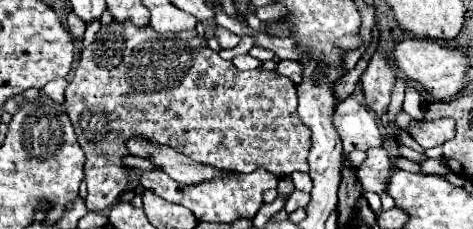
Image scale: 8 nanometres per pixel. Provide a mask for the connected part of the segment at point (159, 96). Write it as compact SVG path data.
M112 21L100 27L94 43L82 51L74 79L66 87L66 113L72 117L78 143L86 155L86 207L96 213L104 211L114 205L126 189L126 169L120 159L128 155L124 141L132 137L132 133L166 143L198 163L224 171L250 173L262 167L270 173L278 173L278 177L288 177L294 171L308 173L306 155L310 129L298 119L296 105L296 85L288 81L288 77L276 77L264 69L240 71L230 61L220 59L210 47L198 47L196 41L188 41L180 33L160 35L152 31L152 27L136 29L134 25Z

